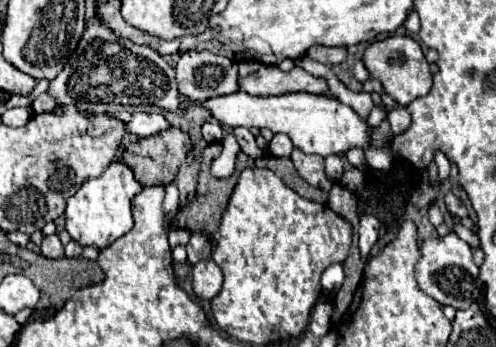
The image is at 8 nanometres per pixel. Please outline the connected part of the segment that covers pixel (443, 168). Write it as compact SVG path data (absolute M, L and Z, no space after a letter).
M435 151L435 163L437 163L438 166L439 182L441 185L445 179L449 177L451 163L449 159L445 157L443 151Z

